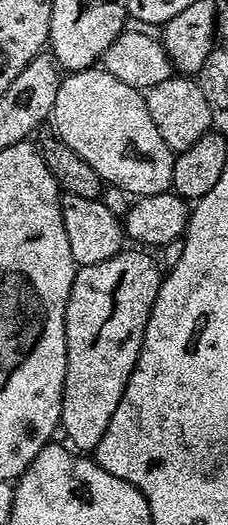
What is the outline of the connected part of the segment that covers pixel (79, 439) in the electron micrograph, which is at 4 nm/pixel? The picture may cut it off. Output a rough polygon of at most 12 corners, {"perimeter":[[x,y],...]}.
{"perimeter":[[161,263],[79,267],[60,426],[95,451],[136,367]]}

